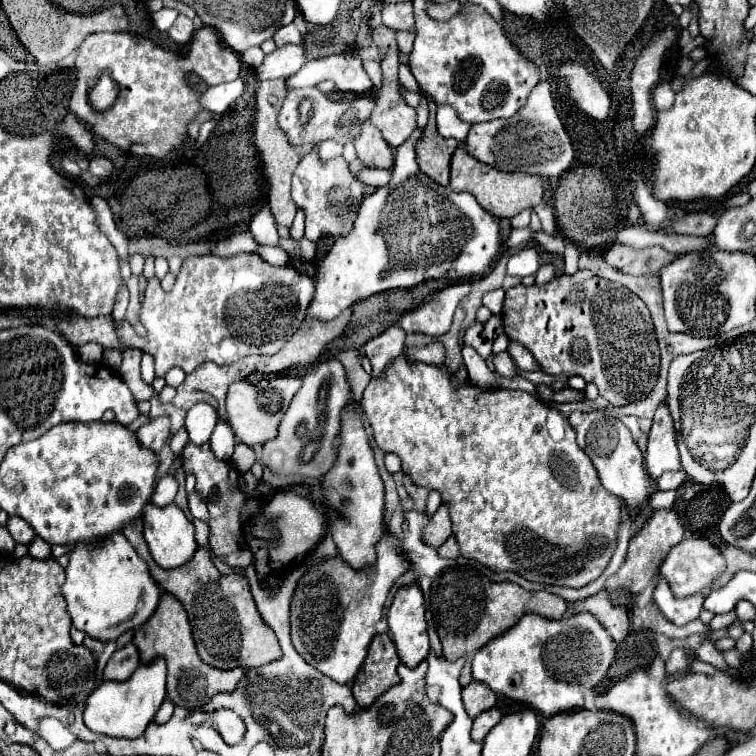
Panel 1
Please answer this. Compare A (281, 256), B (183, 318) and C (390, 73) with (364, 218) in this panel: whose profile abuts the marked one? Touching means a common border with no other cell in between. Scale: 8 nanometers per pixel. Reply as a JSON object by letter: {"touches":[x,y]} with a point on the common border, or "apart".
{"A":"apart","B":{"touches":[310,301]},"C":{"touches":[408,137]}}

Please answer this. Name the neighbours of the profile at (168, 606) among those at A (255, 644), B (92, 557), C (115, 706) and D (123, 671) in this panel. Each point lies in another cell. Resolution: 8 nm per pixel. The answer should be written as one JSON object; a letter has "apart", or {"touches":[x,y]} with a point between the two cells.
{"A":{"touches":[193,636]},"B":{"touches":[152,613]},"C":{"touches":[166,670]},"D":{"touches":[138,651]}}

